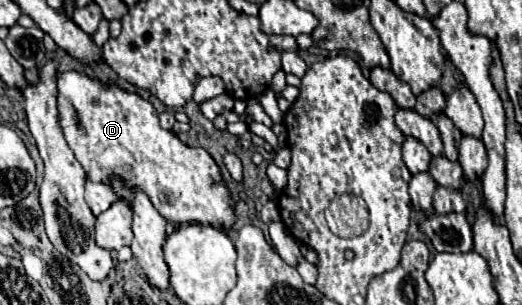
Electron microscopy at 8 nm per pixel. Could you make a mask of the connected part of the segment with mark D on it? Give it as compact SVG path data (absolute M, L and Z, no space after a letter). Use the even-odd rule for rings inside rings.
M77 70L61 72L57 78L57 88L59 88L57 110L59 110L59 124L63 136L91 182L111 184L111 178L117 176L125 186L145 192L151 198L157 212L171 224L181 226L189 222L201 222L201 224L221 226L227 234L233 232L237 220L235 200L231 198L231 192L223 182L217 162L209 156L207 150L197 146L187 146L177 138L177 134L161 128L157 110L149 100L141 98L135 92L127 92L111 82L95 80Z

